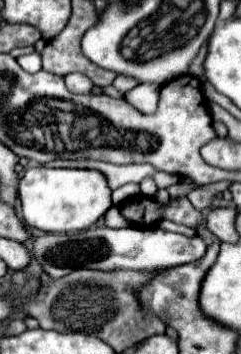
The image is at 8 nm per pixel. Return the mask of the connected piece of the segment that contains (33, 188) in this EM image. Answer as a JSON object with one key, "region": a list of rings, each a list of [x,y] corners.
{"region":[[[33,167],[27,169],[19,183],[19,199],[23,207],[23,219],[29,227],[41,229],[45,233],[67,233],[67,231],[81,231],[93,225],[105,211],[111,207],[111,189],[107,187],[107,179],[99,171],[89,169],[51,169],[51,167]]]}

